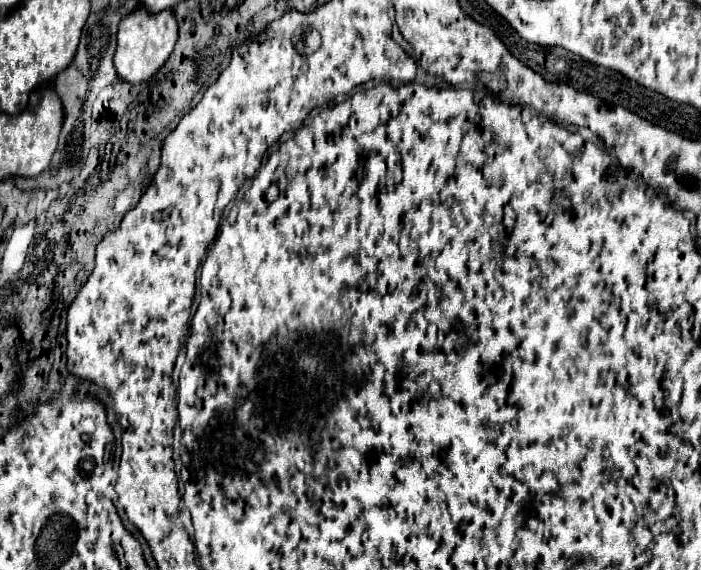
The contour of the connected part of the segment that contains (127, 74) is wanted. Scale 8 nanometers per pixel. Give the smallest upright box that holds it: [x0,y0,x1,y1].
[114,8,178,84]

